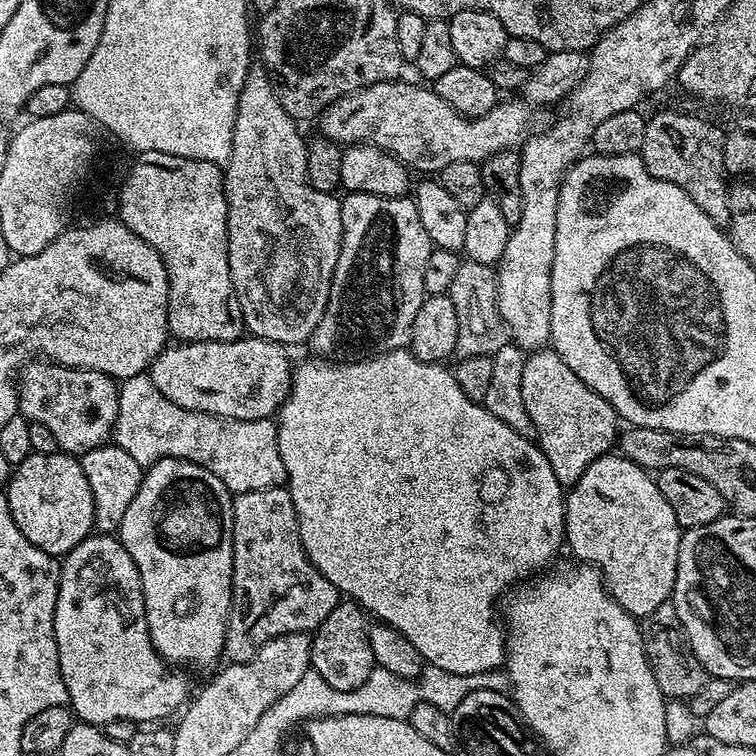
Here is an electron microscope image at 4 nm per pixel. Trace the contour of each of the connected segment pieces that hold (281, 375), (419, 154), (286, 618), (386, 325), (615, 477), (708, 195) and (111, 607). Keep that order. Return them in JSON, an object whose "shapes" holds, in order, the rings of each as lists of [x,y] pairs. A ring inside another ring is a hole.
{"shapes":[[[[248,334],[239,340],[189,340],[179,341],[165,345],[163,351],[152,361],[148,374],[152,378],[159,392],[174,402],[179,408],[194,410],[195,412],[205,412],[211,416],[225,416],[228,420],[267,420],[277,415],[278,409],[292,391],[292,374],[294,371],[293,361],[288,361],[285,345],[275,344],[269,340],[263,340],[257,336]]],[[[385,82],[383,84],[372,84],[369,88],[361,88],[349,95],[341,96],[339,100],[335,100],[329,108],[325,108],[323,113],[328,115],[328,120],[322,116],[319,117],[318,124],[336,124],[336,136],[344,136],[344,146],[348,146],[348,132],[352,132],[352,136],[372,136],[372,144],[376,147],[384,149],[385,152],[390,152],[403,162],[409,169],[424,172],[420,174],[438,174],[446,166],[450,166],[450,162],[483,162],[489,160],[494,154],[499,152],[510,152],[519,149],[524,141],[530,136],[528,127],[532,124],[532,116],[529,105],[520,98],[504,98],[497,102],[492,109],[488,110],[481,116],[464,116],[452,105],[448,105],[442,97],[439,97],[431,87],[420,84],[400,84],[401,82]]],[[[277,486],[275,488],[263,488],[262,490],[254,490],[253,492],[239,493],[232,502],[232,608],[228,612],[228,629],[226,630],[226,638],[224,639],[225,657],[234,664],[241,664],[247,660],[252,660],[254,654],[258,654],[258,650],[262,646],[266,646],[272,640],[276,640],[280,636],[289,636],[292,632],[311,633],[324,621],[326,614],[330,614],[330,610],[334,610],[334,606],[340,603],[342,599],[341,593],[336,591],[336,587],[314,567],[308,560],[308,555],[304,553],[304,547],[300,541],[300,531],[298,530],[298,518],[294,510],[294,502],[290,498],[287,487]]],[[[348,192],[345,197],[340,200],[344,237],[332,275],[326,310],[316,328],[314,340],[320,344],[340,340],[344,336],[344,328],[340,324],[356,324],[362,335],[376,336],[377,349],[407,349],[412,342],[414,318],[426,298],[422,277],[426,271],[426,258],[430,258],[434,247],[426,230],[422,230],[422,222],[418,222],[415,199],[407,195],[375,196],[365,192]]],[[[599,456],[567,489],[564,501],[566,548],[580,559],[577,561],[599,568],[604,586],[618,606],[637,618],[649,616],[658,606],[669,603],[678,566],[681,531],[678,518],[674,518],[674,510],[670,510],[670,502],[662,498],[662,490],[658,490],[655,479],[625,456]]],[[[656,112],[647,121],[646,138],[638,155],[649,174],[678,186],[714,223],[731,225],[734,207],[728,197],[730,180],[724,170],[725,129],[688,112]]],[[[90,535],[63,557],[58,602],[54,610],[54,634],[58,662],[68,691],[68,704],[77,721],[97,726],[118,718],[164,722],[167,716],[175,717],[187,705],[190,699],[188,680],[180,672],[171,672],[164,657],[152,645],[136,563],[115,535]]]]}

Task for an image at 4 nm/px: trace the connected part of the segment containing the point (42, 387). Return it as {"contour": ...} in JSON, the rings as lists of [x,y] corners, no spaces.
{"contour":[[[32,362],[23,369],[24,381],[18,384],[18,412],[28,417],[29,421],[44,424],[50,429],[50,434],[58,438],[60,451],[69,454],[80,454],[89,448],[99,448],[113,435],[118,414],[117,381],[101,372],[92,372],[89,368],[65,368],[55,362]]]}

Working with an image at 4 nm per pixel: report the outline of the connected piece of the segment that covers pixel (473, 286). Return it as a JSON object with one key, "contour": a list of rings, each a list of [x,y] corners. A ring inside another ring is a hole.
{"contour":[[[467,258],[461,259],[454,282],[450,282],[447,292],[450,302],[454,302],[454,310],[458,313],[458,342],[455,355],[491,356],[502,346],[510,342],[510,333],[502,314],[498,310],[497,269],[491,264],[474,262]]]}

